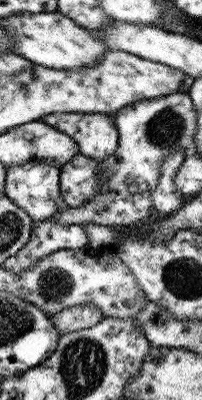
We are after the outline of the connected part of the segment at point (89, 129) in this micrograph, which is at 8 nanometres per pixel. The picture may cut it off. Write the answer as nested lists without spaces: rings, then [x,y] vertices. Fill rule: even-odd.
[[[60,113],[60,117],[48,119],[48,125],[69,135],[78,144],[80,154],[100,161],[111,156],[118,145],[119,133],[112,116],[105,113]]]

